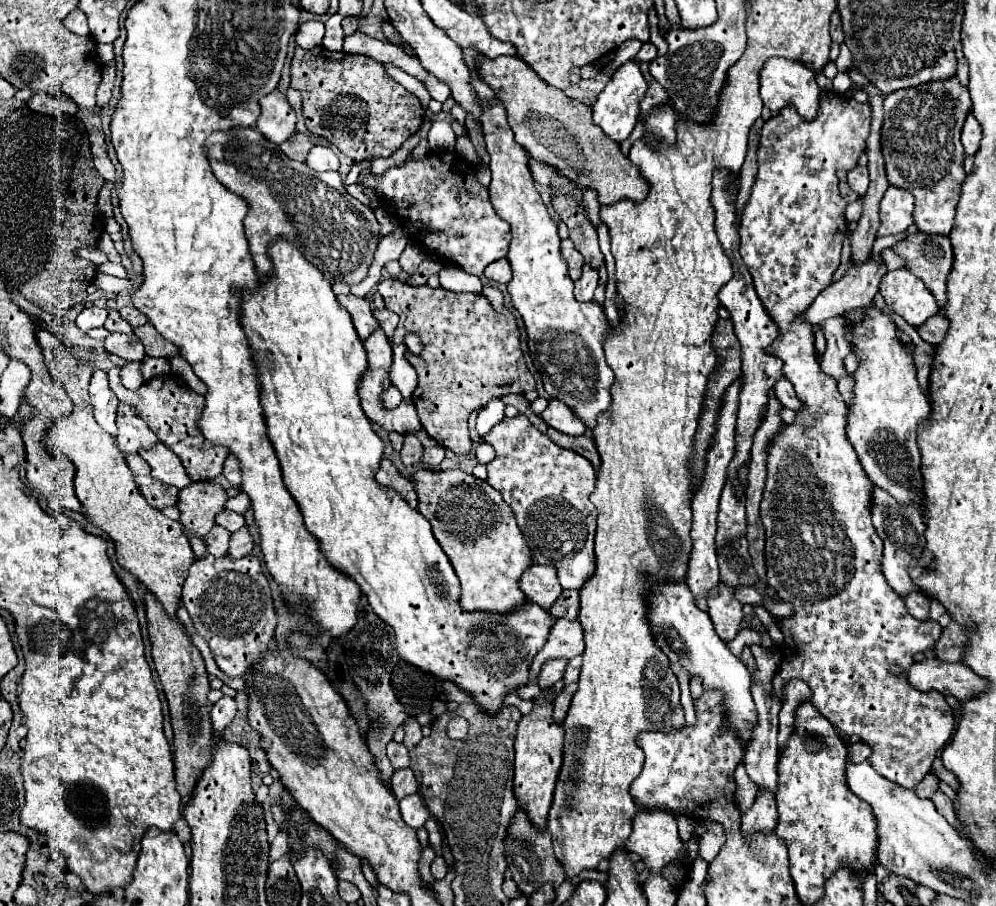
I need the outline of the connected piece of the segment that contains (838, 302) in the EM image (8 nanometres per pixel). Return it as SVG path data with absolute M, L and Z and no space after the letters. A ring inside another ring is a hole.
M871 258L867 264L863 264L863 266L857 266L857 268L851 266L843 280L839 280L839 282L827 286L827 288L815 298L815 302L807 308L807 312L801 314L801 320L809 322L813 328L817 328L819 324L823 324L823 320L829 320L831 316L841 316L841 314L845 314L847 310L871 306L871 304L873 304L873 296L877 294L879 282L881 282L881 278L885 276L885 272L887 272L885 264L883 264L883 262L879 264L879 262L875 262L873 258Z

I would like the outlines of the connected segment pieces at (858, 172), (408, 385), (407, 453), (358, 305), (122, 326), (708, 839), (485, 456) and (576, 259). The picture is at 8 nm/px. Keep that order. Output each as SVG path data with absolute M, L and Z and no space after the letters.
M857 166L855 170L851 170L849 174L847 174L847 178L849 178L849 186L851 186L851 190L855 190L859 196L863 196L865 192L867 192L867 188L869 188L869 172L867 172L867 166Z
M393 344L393 352L395 352L395 360L391 366L391 382L401 390L403 398L411 398L411 392L415 390L417 384L415 368L411 368L409 360L405 358L405 346Z
M407 434L401 450L401 462L405 466L413 466L413 464L419 464L421 458L423 458L423 444L413 434Z
M349 294L349 296L339 296L337 300L351 314L353 326L361 340L367 340L367 336L371 336L371 332L375 332L379 328L379 322L373 318L371 306L365 298L355 298Z
M109 310L105 328L107 328L109 332L125 332L125 334L131 332L131 324L127 324L127 320L123 320L117 310Z
M704 833L699 838L699 854L707 862L711 863L725 843L725 837L713 836L712 833Z
M481 442L481 444L477 446L477 460L479 460L481 464L489 464L493 458L495 458L495 452L493 452L491 444Z
M571 240L561 242L561 254L563 254L563 260L567 262L571 280L577 280L581 276L581 268L583 268L583 256L573 248Z

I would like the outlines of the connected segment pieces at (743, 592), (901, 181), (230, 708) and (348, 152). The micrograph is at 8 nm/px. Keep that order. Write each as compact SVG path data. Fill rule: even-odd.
M735 586L735 598L743 604L763 604L763 596L753 586Z
M957 78L925 86L905 88L885 96L885 122L881 128L881 146L887 180L891 186L905 188L915 196L915 226L925 234L949 236L953 228L955 206L965 180L961 128L971 98Z
M223 696L219 702L213 704L213 710L211 710L211 722L213 722L213 730L215 732L223 732L223 728L233 720L233 716L237 714L237 704L235 704L235 698L229 698L229 696Z
M315 46L311 50L295 48L295 56L291 62L291 88L299 90L303 96L303 116L305 126L319 136L329 138L345 156L359 162L369 156L391 156L411 134L415 134L423 122L423 108L415 94L395 82L381 62L373 58L331 52L323 46Z

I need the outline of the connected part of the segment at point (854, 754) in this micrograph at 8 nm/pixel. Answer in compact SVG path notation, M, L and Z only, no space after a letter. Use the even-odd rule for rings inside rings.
M855 742L851 746L851 754L849 756L851 756L853 762L865 762L871 756L871 746L863 744L863 742Z

